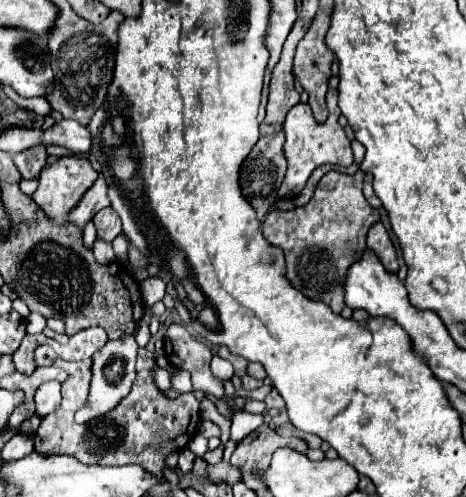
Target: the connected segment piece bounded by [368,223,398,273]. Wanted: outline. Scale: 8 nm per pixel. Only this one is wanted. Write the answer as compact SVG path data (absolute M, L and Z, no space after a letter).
M376 223L376 227L372 227L372 231L368 233L368 249L376 251L378 259L384 263L388 273L396 273L398 271L394 245L392 245L392 241L390 241L390 237L388 237L388 233L386 233L382 223Z

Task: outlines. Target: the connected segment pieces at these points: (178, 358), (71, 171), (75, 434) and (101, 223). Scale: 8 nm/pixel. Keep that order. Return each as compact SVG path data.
M172 323L168 327L164 337L164 351L172 367L184 369L192 375L194 389L212 393L218 399L224 397L222 379L214 377L214 373L210 371L212 349L204 341L196 339L186 327L178 323Z
M60 157L56 163L48 165L42 173L40 173L40 185L36 189L36 193L32 195L32 199L36 201L36 205L56 223L56 225L68 225L68 211L72 211L80 197L92 187L92 183L98 179L98 173L92 169L92 165L88 163L88 159L78 159L78 157Z
M148 349L138 351L138 363L136 363L138 375L124 403L120 403L120 407L116 407L116 411L112 411L108 419L96 419L96 423L86 423L86 425L76 425L74 413L80 405L84 405L84 399L88 395L92 361L90 359L82 359L76 363L66 361L62 365L60 359L56 365L68 373L68 379L62 383L62 405L56 409L56 413L42 419L38 431L32 437L38 453L70 455L82 463L96 463L96 465L138 463L146 471L152 471L152 475L160 475L162 479L166 457L174 451L180 451L196 435L200 423L200 403L192 393L180 395L178 399L164 397L164 393L156 387L152 377L152 369L156 367L156 357L152 351Z
M106 207L102 211L98 211L98 215L94 217L96 229L98 229L98 237L102 237L104 241L112 241L116 235L120 235L122 231L122 223L118 213L112 207Z

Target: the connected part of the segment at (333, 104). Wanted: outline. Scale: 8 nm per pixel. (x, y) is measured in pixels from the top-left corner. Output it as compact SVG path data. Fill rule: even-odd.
M336 89L328 91L328 111L330 111L330 115L324 123L316 123L308 103L298 103L288 111L286 121L284 121L284 135L286 135L284 157L288 161L288 171L286 171L286 177L278 191L278 199L294 199L304 189L312 171L324 163L334 163L334 165L342 165L342 167L348 167L354 163L350 139L346 137L344 129L338 123L340 109L338 109L338 91Z

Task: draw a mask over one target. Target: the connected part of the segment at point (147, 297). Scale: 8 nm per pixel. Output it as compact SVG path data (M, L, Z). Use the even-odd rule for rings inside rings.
M150 277L140 283L140 293L146 305L154 305L156 301L162 301L166 293L166 283L160 277Z

